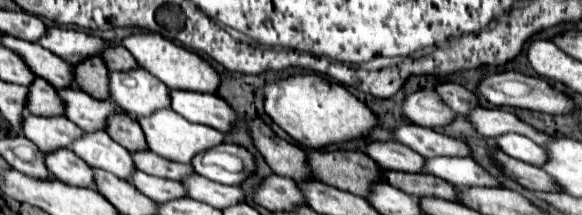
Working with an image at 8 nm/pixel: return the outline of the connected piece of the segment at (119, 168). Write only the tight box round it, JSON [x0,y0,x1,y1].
[70,130,136,180]

